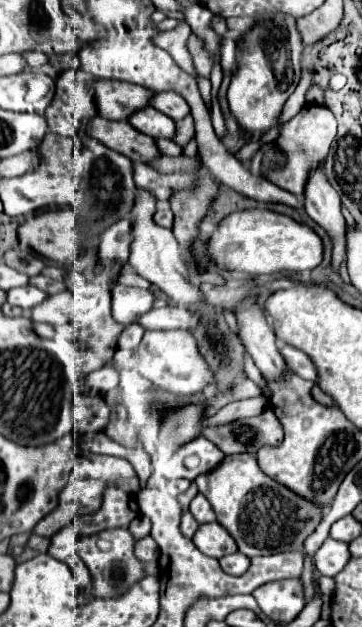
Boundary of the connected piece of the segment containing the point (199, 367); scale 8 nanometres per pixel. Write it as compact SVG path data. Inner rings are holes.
M184 329L146 331L138 345L138 355L142 375L162 389L190 395L212 385L212 371L208 371L208 365L204 363L204 359L200 359L200 353L196 351L196 339L192 339L192 335Z

